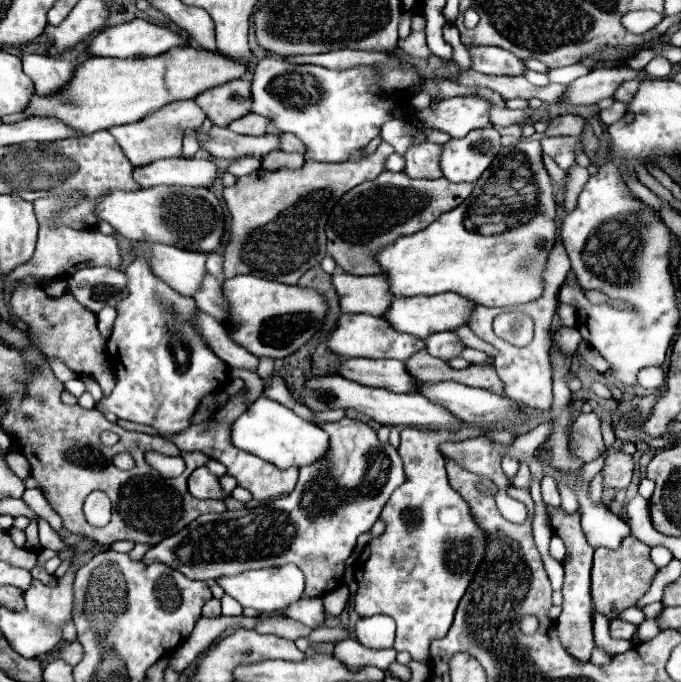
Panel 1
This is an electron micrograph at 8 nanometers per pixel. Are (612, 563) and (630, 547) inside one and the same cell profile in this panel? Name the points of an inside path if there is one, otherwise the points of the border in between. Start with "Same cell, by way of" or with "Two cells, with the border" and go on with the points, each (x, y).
Same cell, by way of (618, 555)

